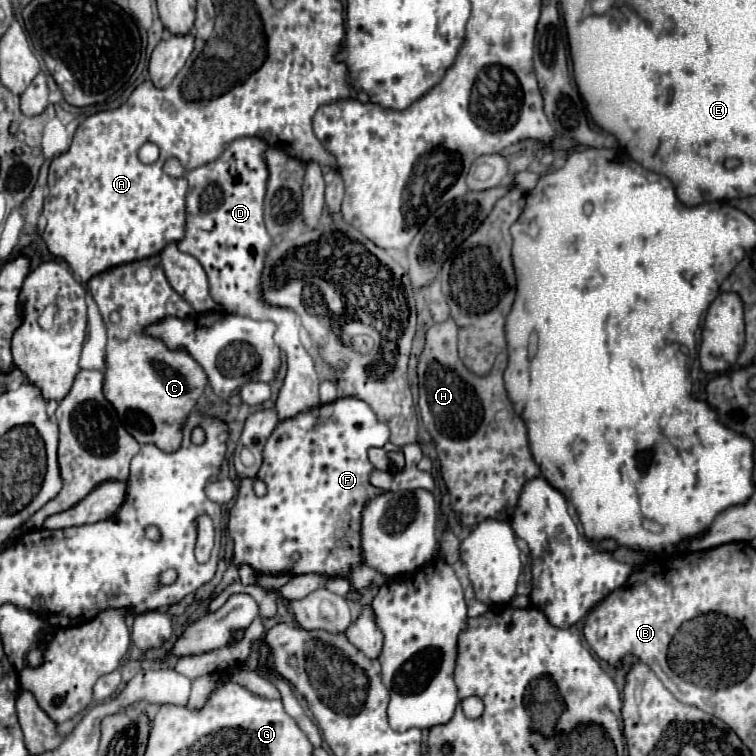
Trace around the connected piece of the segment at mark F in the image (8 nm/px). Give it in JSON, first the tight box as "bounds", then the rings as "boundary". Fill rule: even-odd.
{"bounds":[229,396,389,580],"boundary":[[[345,396],[345,398],[337,398],[333,402],[327,402],[327,404],[319,404],[317,408],[311,408],[307,412],[299,412],[297,416],[289,418],[289,420],[281,420],[277,424],[277,428],[273,430],[273,434],[269,436],[265,448],[263,448],[263,464],[257,472],[255,478],[263,480],[267,484],[267,494],[265,496],[257,496],[253,492],[253,480],[255,478],[239,478],[237,482],[237,498],[235,498],[235,504],[233,508],[229,510],[229,534],[235,542],[235,550],[233,550],[233,564],[235,566],[251,566],[253,572],[259,576],[259,574],[293,574],[293,576],[299,576],[299,574],[321,574],[321,576],[329,576],[329,578],[345,578],[349,580],[349,572],[353,566],[361,566],[363,564],[363,550],[361,550],[361,514],[363,514],[363,508],[369,500],[373,500],[375,496],[383,494],[385,490],[381,488],[375,488],[371,482],[369,482],[369,474],[375,470],[375,466],[369,462],[369,448],[375,446],[375,448],[383,448],[385,444],[389,442],[389,428],[385,422],[381,422],[375,412],[371,410],[371,406],[361,400],[361,398],[355,398],[355,396]],[[293,554],[299,554],[299,560],[293,560]]]}

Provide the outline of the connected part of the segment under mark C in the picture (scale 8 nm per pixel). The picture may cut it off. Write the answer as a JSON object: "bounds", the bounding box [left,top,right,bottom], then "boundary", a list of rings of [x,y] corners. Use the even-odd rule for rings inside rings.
{"bounds":[87,256,207,452],"boundary":[[[159,256],[105,270],[93,276],[87,286],[101,310],[109,336],[103,386],[107,400],[115,406],[125,430],[139,444],[155,444],[163,452],[175,452],[181,446],[185,420],[205,392],[207,374],[187,352],[167,350],[161,340],[143,334],[147,324],[165,316],[187,318],[193,314],[193,308],[171,288],[155,258]],[[137,266],[151,266],[153,278],[147,284],[135,280]]]}

